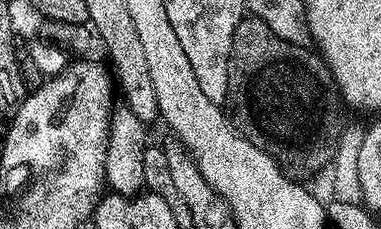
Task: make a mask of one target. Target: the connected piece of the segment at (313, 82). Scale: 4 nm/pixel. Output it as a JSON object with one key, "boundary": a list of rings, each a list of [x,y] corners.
{"boundary":[[[243,18],[238,22],[237,29],[233,35],[233,46],[229,50],[228,119],[231,121],[233,127],[236,128],[237,132],[243,134],[243,138],[247,138],[247,142],[251,142],[251,146],[259,146],[259,150],[263,150],[272,160],[276,160],[278,166],[286,175],[294,178],[313,176],[320,168],[324,168],[324,170],[328,169],[333,163],[333,156],[336,154],[337,140],[340,138],[343,129],[343,122],[341,122],[343,101],[338,93],[337,83],[333,80],[333,75],[329,73],[329,67],[325,65],[320,55],[314,54],[312,51],[310,51],[311,53],[305,51],[309,50],[296,44],[288,44],[283,38],[276,36],[262,20],[256,18]]]}

